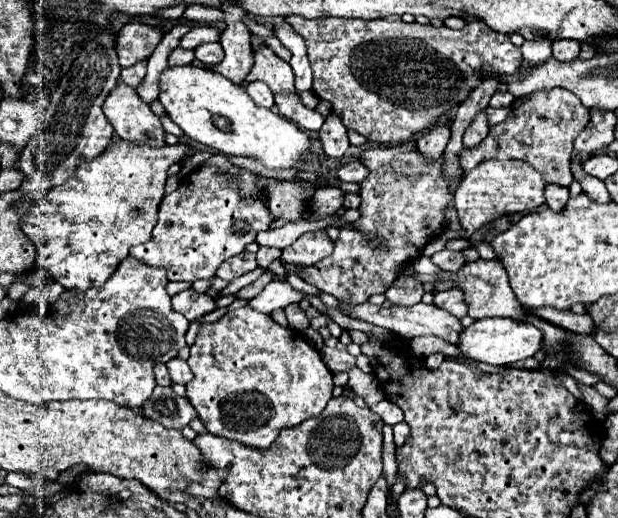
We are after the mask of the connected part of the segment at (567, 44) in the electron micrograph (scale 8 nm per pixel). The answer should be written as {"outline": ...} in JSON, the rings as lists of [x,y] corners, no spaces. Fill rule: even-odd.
{"outline":[[[559,39],[553,43],[553,57],[557,61],[573,61],[577,59],[581,49],[579,41],[567,41],[567,39]]]}

